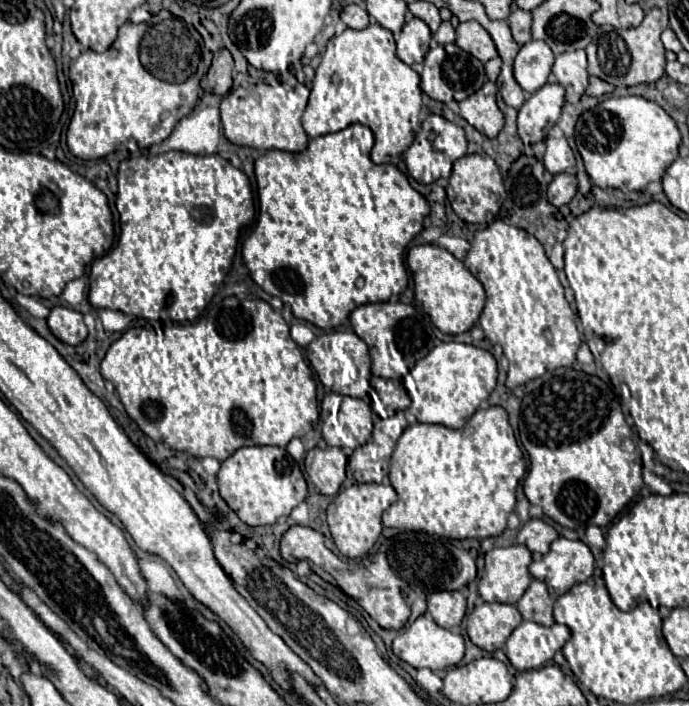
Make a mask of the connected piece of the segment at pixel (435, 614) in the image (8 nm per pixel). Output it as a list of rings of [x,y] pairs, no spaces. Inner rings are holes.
[[[437,591],[429,597],[429,615],[435,619],[437,625],[451,629],[461,625],[467,601],[459,591]]]

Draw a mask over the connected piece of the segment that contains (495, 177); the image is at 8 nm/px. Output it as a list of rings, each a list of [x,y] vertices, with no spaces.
[[[479,153],[465,155],[453,163],[453,171],[445,190],[453,211],[467,223],[491,223],[505,201],[503,177],[497,163],[489,155],[483,157]]]

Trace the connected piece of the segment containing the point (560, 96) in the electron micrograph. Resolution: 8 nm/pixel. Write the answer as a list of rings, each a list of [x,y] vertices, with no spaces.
[[[547,83],[535,91],[519,109],[519,137],[523,143],[543,141],[547,131],[557,123],[565,103],[565,89],[559,83]]]

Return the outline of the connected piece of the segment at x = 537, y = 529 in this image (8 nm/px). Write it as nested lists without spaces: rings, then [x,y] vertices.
[[[529,519],[521,529],[519,529],[519,535],[517,535],[517,543],[521,545],[527,545],[531,553],[547,553],[549,551],[549,545],[557,539],[557,531],[541,521],[541,519]]]

